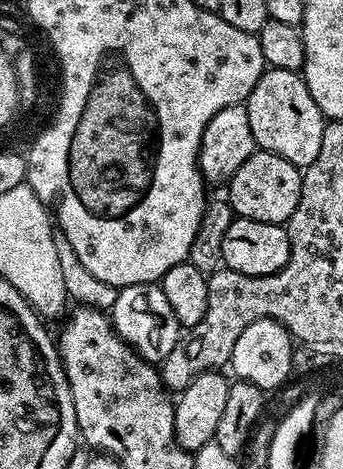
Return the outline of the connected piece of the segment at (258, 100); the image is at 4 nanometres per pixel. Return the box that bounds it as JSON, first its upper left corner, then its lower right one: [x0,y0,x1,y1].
[245,67,325,169]

